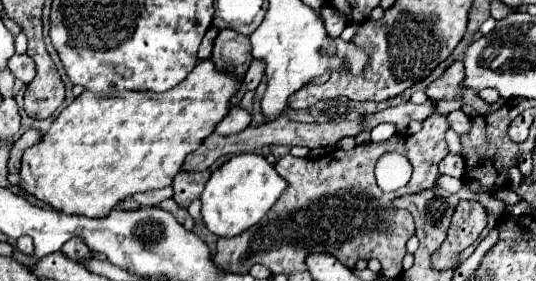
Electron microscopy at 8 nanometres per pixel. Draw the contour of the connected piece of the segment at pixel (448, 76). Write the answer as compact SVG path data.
M454 62L438 80L434 80L428 88L426 88L426 94L430 100L460 100L464 102L464 106L470 106L474 108L476 112L480 114L490 114L494 110L498 110L502 106L502 102L494 102L494 104L488 104L484 102L474 90L468 90L464 88L464 62Z

